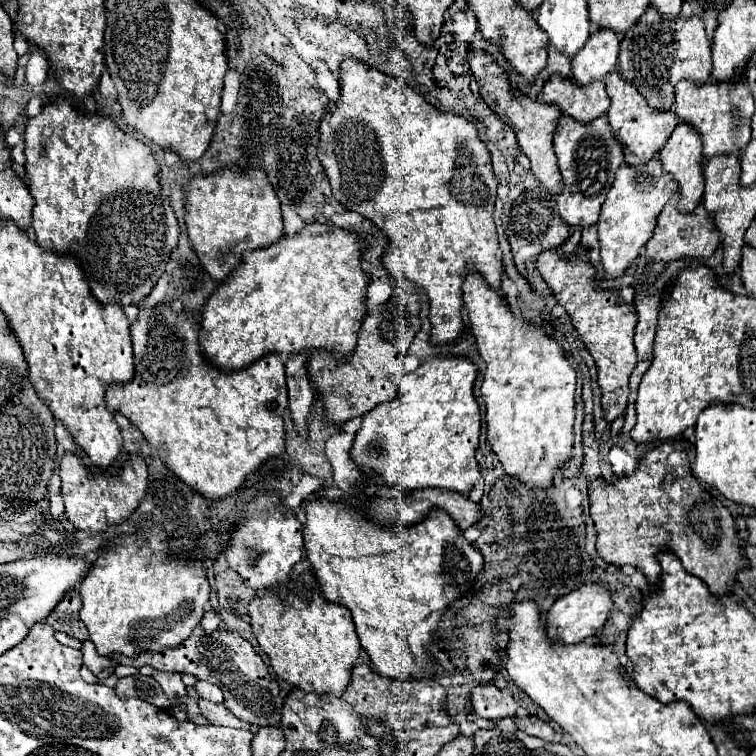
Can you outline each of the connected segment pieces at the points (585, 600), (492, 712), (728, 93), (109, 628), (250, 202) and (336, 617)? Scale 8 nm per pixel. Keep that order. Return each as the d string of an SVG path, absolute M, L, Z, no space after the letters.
M584 585L576 591L570 591L568 595L560 597L550 607L550 611L546 615L548 641L550 643L566 643L566 645L580 643L580 641L592 637L598 629L602 629L602 625L608 619L610 611L612 611L612 601L610 601L608 589L598 587L598 585Z
M476 685L470 697L472 697L472 707L476 715L482 719L514 717L518 711L518 703L512 699L512 695L502 693L494 685Z
M712 79L706 81L704 87L696 87L692 83L680 81L676 85L676 97L672 111L676 113L680 123L694 127L702 139L702 155L704 159L716 155L742 155L750 141L750 119L752 119L754 101L748 91L746 79L736 79L730 83L716 83Z
M144 521L138 533L122 535L120 539L112 541L112 549L98 551L98 559L96 565L92 567L92 573L84 577L78 589L82 597L80 619L84 621L90 633L90 641L96 645L98 655L110 657L118 653L126 657L136 657L146 651L156 653L164 649L174 649L180 645L180 641L188 639L192 631L200 625L210 595L206 571L200 561L196 561L196 565L180 565L180 561L164 561L164 549L172 549L172 545L168 545L166 533L160 529L160 525Z
M232 171L206 177L196 175L186 195L188 237L200 263L218 283L224 283L238 269L246 249L270 247L284 237L280 201L264 171L248 171L246 175Z
M306 571L292 581L286 601L280 601L272 591L264 597L254 597L248 605L248 615L258 645L270 657L270 665L280 679L308 693L342 695L346 691L362 645L358 641L350 611L320 597L320 587L314 573Z

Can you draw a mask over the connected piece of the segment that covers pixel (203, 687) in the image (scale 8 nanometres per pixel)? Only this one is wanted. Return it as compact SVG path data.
M198 681L194 687L196 687L196 691L198 691L204 699L208 699L208 701L212 701L212 703L222 703L222 701L224 701L224 695L222 695L220 687L216 687L216 685L208 683L208 681Z

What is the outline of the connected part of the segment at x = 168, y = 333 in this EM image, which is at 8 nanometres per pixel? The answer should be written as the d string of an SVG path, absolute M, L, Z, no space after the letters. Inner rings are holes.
M158 305L154 309L142 309L140 317L132 323L130 333L132 333L132 343L134 343L134 363L136 363L136 377L132 379L132 383L128 385L112 385L106 389L106 405L112 413L122 413L126 419L130 419L132 425L136 425L144 439L148 441L150 447L158 449L160 459L164 461L164 465L182 481L186 483L190 489L194 489L196 493L200 493L206 501L218 503L222 499L226 499L228 495L234 495L238 489L244 487L244 481L248 475L252 475L260 465L264 465L268 459L272 457L282 457L284 455L284 409L288 407L288 393L286 393L286 377L284 377L284 363L276 353L264 355L262 359L258 359L256 363L252 363L250 367L242 369L242 371L234 371L234 373L222 373L218 369L214 369L212 365L208 365L204 361L204 357L200 357L200 347L198 347L198 323L190 323L190 319L186 317L184 311L174 311L168 305Z

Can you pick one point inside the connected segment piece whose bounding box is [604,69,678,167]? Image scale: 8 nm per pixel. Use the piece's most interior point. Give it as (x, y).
(641, 132)

